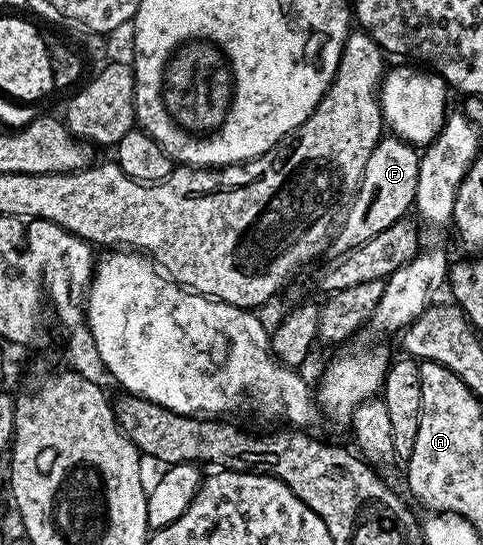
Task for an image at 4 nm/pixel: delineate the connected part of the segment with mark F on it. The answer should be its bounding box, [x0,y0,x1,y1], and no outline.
[330,138,420,256]

